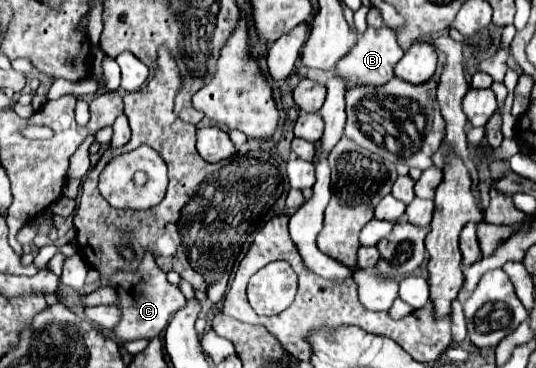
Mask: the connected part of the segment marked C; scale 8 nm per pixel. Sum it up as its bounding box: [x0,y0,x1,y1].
[102,254,186,342]

